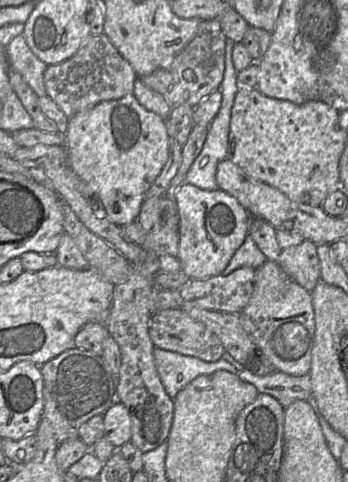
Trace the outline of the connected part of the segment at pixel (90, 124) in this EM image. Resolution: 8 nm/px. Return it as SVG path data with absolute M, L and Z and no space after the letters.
M134 94L118 100L102 101L68 118L65 133L68 165L97 197L100 208L93 205L108 221L124 226L137 220L146 193L161 173L169 155L166 120L144 108Z

